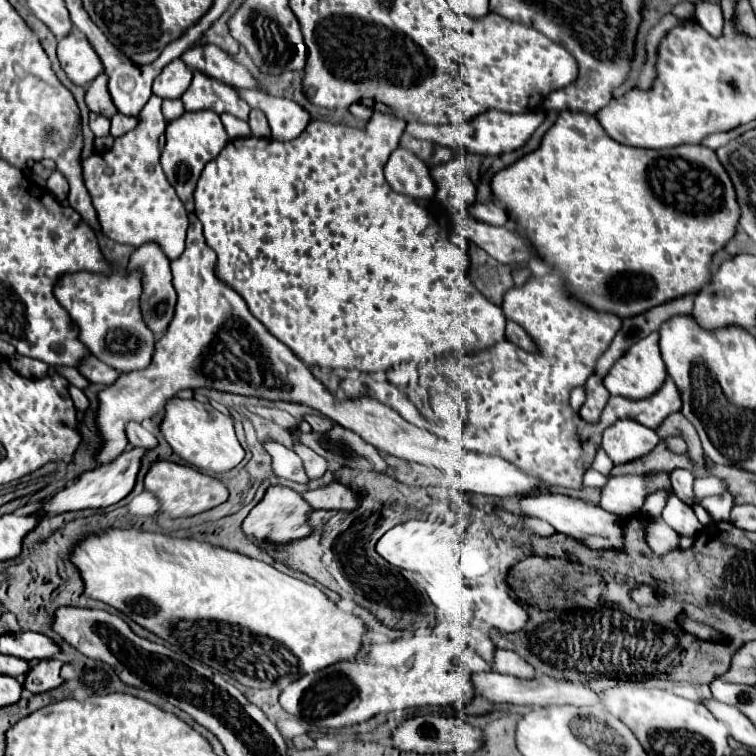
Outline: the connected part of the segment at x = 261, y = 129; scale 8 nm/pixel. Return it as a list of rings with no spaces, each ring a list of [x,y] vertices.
[[[254,109],[252,113],[250,113],[250,127],[252,127],[252,133],[254,135],[262,135],[262,137],[270,137],[270,125],[268,125],[268,119],[266,119],[266,115],[262,113],[262,111],[258,111],[258,109]]]

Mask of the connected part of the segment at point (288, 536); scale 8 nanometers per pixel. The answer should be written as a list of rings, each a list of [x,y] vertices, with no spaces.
[[[270,485],[262,497],[262,501],[248,513],[244,519],[244,533],[248,537],[254,537],[256,541],[274,541],[274,543],[288,543],[294,539],[302,539],[310,535],[310,529],[302,529],[306,525],[306,515],[312,511],[312,507],[302,499],[300,493],[292,491],[284,485]]]

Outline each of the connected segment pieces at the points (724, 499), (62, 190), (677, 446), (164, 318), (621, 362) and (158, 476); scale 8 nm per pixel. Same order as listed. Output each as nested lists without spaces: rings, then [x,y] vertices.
[[[718,495],[718,497],[707,497],[707,503],[700,503],[702,507],[714,517],[716,521],[728,521],[730,509],[734,507],[732,495]]]
[[[52,171],[52,175],[46,181],[46,189],[52,191],[52,195],[56,195],[56,199],[60,199],[62,203],[68,197],[68,181],[64,179],[64,175],[60,171]]]
[[[678,435],[666,437],[666,439],[664,439],[664,445],[668,447],[668,451],[672,451],[672,453],[676,453],[676,455],[682,455],[682,453],[686,451],[686,441],[684,441],[682,437],[678,437]]]
[[[150,241],[144,243],[140,247],[136,247],[130,255],[130,269],[140,267],[144,271],[144,295],[142,295],[142,311],[144,311],[144,321],[148,323],[148,327],[152,327],[152,331],[156,333],[156,337],[160,337],[172,315],[174,315],[174,305],[176,305],[176,291],[172,285],[172,269],[170,269],[170,261],[164,255],[164,251],[158,247],[158,243]]]
[[[650,333],[648,337],[634,343],[614,363],[614,367],[604,377],[604,387],[608,389],[610,395],[622,395],[628,399],[646,399],[646,397],[652,397],[656,391],[660,391],[666,377],[668,377],[668,373],[666,373],[666,367],[664,367],[660,349],[658,349],[658,333]]]
[[[158,459],[150,465],[144,477],[144,489],[156,495],[156,499],[160,501],[160,511],[168,517],[190,517],[206,509],[212,509],[228,499],[228,489],[220,479],[204,475],[190,465],[172,463],[166,459]]]

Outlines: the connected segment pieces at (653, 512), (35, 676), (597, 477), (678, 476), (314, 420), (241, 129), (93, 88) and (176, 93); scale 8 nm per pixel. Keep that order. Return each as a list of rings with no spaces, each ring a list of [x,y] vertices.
[[[660,489],[656,491],[654,495],[650,495],[644,505],[642,505],[642,513],[648,513],[650,517],[660,517],[662,509],[666,507],[666,501],[668,501],[668,491],[666,489]]]
[[[44,659],[30,667],[28,675],[24,675],[24,689],[30,693],[44,693],[58,687],[64,679],[60,675],[60,667],[64,663],[60,659]]]
[[[592,467],[588,469],[588,473],[584,473],[584,485],[586,485],[586,487],[600,487],[600,489],[602,489],[604,483],[606,483],[606,479],[608,479],[608,477],[604,477],[602,473],[598,473],[598,471],[592,469]]]
[[[674,469],[670,473],[670,483],[672,483],[672,489],[674,489],[676,497],[686,501],[688,505],[694,503],[694,491],[692,491],[694,475],[688,469]]]
[[[304,415],[304,421],[310,423],[312,431],[326,431],[328,427],[332,427],[332,421],[320,417],[320,415]]]
[[[222,113],[220,119],[222,119],[222,123],[224,123],[224,127],[226,127],[226,133],[228,133],[230,139],[238,139],[238,137],[248,137],[248,135],[250,135],[250,127],[248,127],[246,121],[236,119],[236,117],[230,115],[230,113]]]
[[[100,73],[100,75],[88,85],[86,103],[88,103],[88,109],[90,109],[90,111],[100,113],[100,115],[104,115],[104,117],[108,117],[108,119],[118,113],[116,105],[112,103],[110,91],[108,91],[108,77],[106,77],[106,73]]]
[[[174,59],[162,69],[158,79],[154,81],[152,91],[162,99],[178,99],[188,89],[190,81],[192,81],[192,71],[186,67],[182,59]]]

